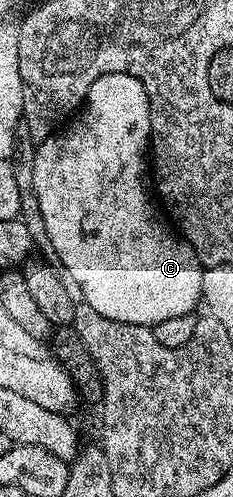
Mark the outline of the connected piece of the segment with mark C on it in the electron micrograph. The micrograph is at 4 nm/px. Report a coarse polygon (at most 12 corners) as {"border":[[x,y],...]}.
{"border":[[104,73],[36,146],[80,300],[152,327],[203,266],[145,186],[147,91]]}

